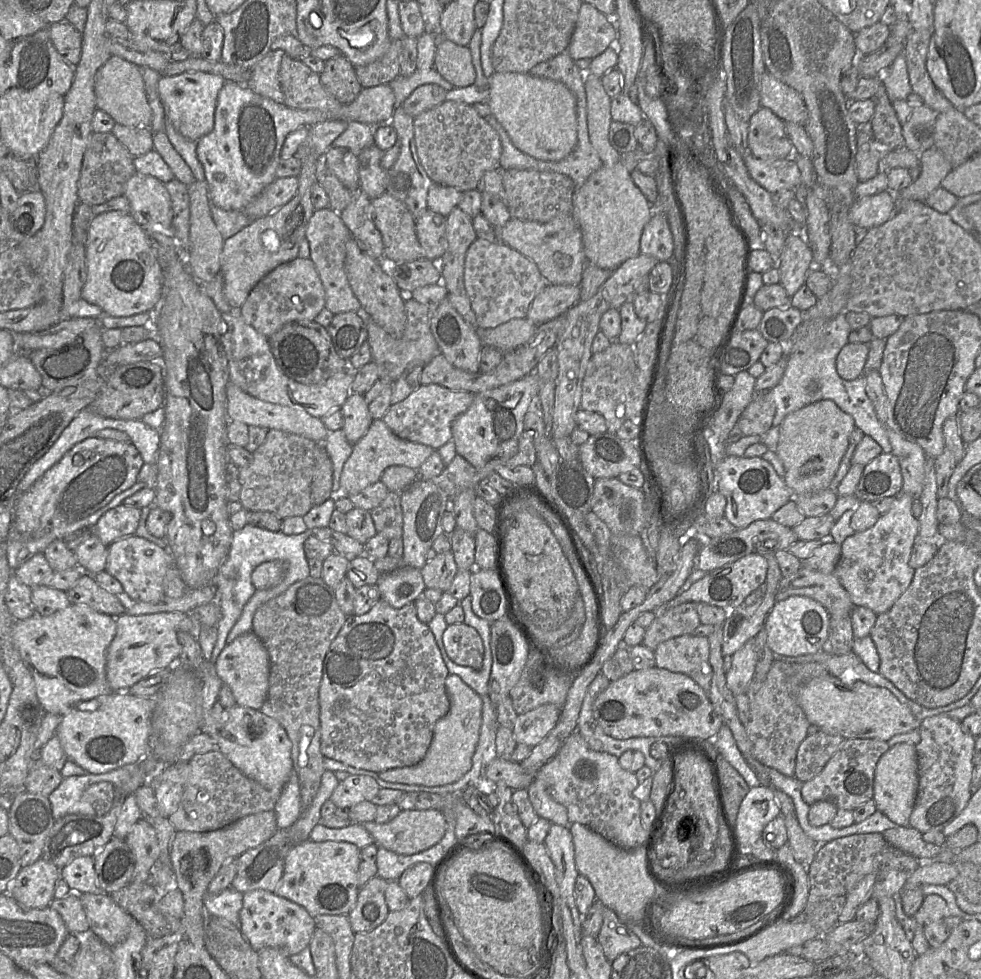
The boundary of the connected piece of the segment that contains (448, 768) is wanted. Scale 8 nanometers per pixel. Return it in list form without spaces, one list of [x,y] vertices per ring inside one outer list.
[[[455,674],[446,677],[445,690],[450,703],[449,711],[436,722],[432,741],[424,758],[414,766],[393,768],[378,773],[380,779],[390,783],[436,787],[457,781],[471,769],[472,757],[480,736],[483,700]]]

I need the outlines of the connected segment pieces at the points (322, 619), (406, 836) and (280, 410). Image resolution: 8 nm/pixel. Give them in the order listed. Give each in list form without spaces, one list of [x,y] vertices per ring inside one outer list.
[[[308,577],[261,605],[252,621],[252,632],[266,648],[270,661],[269,687],[260,711],[279,722],[291,741],[303,812],[315,798],[325,771],[320,750],[319,706],[323,662],[346,619],[337,604],[335,590],[321,578]]]
[[[404,810],[387,823],[375,821],[362,824],[374,839],[374,844],[400,855],[413,855],[437,844],[446,831],[446,821],[439,810]]]
[[[230,382],[226,386],[226,395],[226,414],[230,421],[297,434],[317,443],[323,443],[329,434],[321,418],[316,418],[302,409],[259,400]]]

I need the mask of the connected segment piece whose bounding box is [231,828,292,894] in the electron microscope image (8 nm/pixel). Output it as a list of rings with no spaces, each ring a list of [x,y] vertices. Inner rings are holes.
[[[278,828],[270,839],[237,858],[237,870],[231,887],[241,894],[258,889],[274,892],[283,876],[285,857],[291,847],[287,830]]]

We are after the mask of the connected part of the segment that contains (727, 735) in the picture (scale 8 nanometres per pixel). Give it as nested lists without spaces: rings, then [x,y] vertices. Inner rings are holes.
[[[723,723],[717,735],[713,738],[713,746],[742,775],[750,787],[762,785],[757,773],[739,750],[727,724]]]

